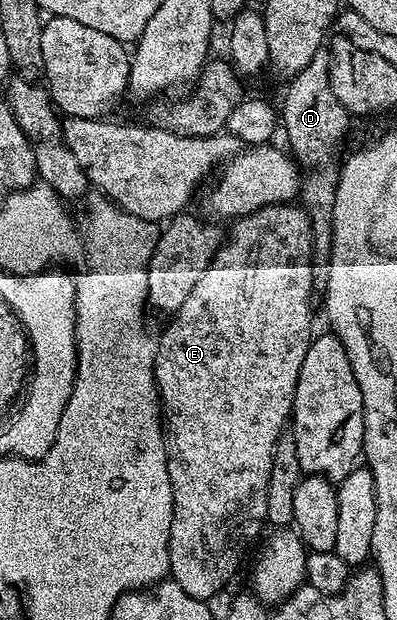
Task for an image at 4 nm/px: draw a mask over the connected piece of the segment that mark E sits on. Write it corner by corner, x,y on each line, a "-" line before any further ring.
291,202
276,203
260,211
237,218
231,224
232,232
227,232
220,250
212,259
212,264
202,273
198,285
190,289
190,297
171,316
168,328
159,332
156,345
156,389
160,396
162,422
166,428
168,444
168,472
170,489
174,501
174,513
170,521
170,541
168,542
168,569
171,582
177,583
190,597
212,601
212,598
232,579
232,574
240,567
244,550
261,538
260,530
266,527
266,489
270,485
270,461
274,457
274,445
280,435
285,434
292,417
292,402
298,385
298,373
302,361
312,344
312,223
303,206

